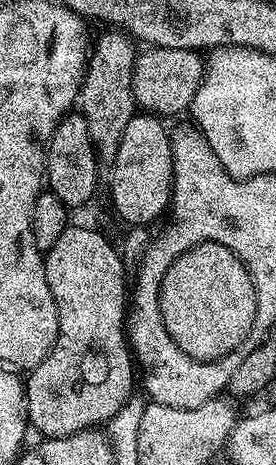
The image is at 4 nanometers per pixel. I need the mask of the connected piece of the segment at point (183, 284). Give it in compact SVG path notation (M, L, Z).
M212 242L189 248L168 268L158 304L165 329L176 346L192 359L206 363L243 347L258 313L255 284L242 260L226 246Z

